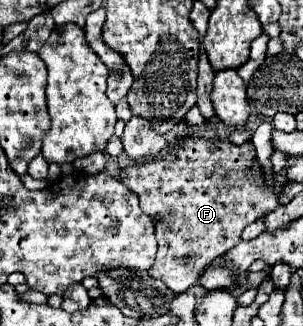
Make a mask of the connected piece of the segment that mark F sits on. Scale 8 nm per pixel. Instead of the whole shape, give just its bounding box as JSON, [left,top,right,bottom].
[119,135,279,293]

